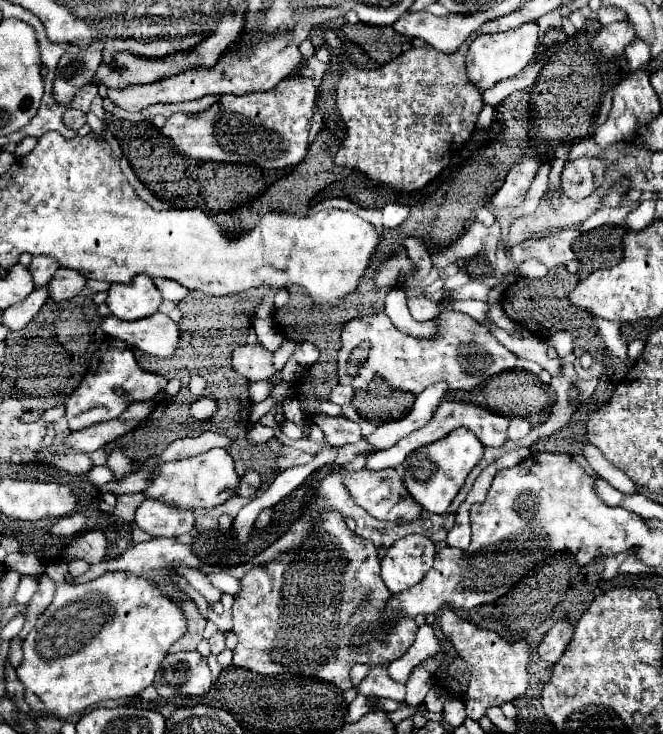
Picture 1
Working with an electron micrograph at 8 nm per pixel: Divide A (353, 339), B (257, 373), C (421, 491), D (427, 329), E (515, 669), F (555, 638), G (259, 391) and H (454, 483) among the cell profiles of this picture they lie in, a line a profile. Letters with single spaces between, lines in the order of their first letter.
A
B
C H
D
E
F
G

